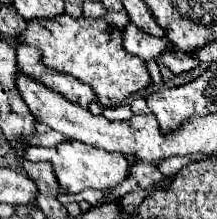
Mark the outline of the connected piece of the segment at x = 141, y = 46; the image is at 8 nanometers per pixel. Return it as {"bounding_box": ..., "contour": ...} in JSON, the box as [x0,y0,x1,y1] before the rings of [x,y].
{"bounding_box":[123,23,179,61],"contour":[[[129,23],[125,27],[123,45],[131,55],[137,55],[143,61],[155,61],[165,51],[179,51],[177,45],[173,45],[167,37],[163,37],[163,39],[149,37],[145,31],[137,29],[133,23]]]}

